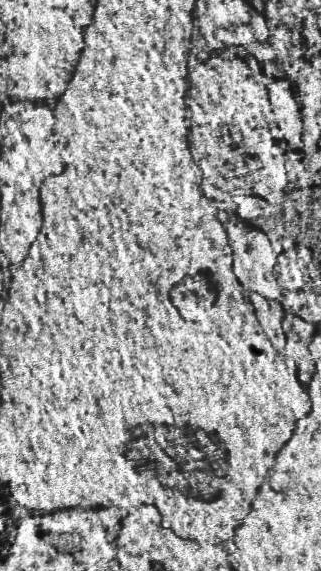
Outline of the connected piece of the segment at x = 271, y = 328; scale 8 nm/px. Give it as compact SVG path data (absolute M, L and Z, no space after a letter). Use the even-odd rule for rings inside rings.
M277 302L273 304L266 311L259 313L259 321L261 321L261 327L265 329L265 335L269 337L269 341L273 341L273 345L277 349L283 349L287 339L285 339L285 333L281 329L281 321L283 319L283 311L281 305Z

